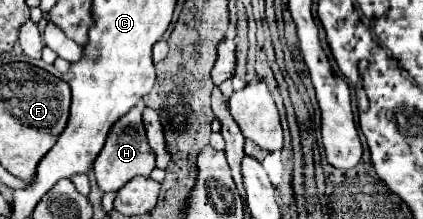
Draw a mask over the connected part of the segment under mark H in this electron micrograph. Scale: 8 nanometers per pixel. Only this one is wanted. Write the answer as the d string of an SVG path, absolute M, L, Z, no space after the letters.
M140 102L134 110L130 110L130 114L124 114L114 124L102 152L98 154L98 158L94 162L96 184L102 192L116 192L132 178L150 176L150 172L154 170L154 152L146 142L146 132L144 132L144 124L142 124L142 110L144 110L144 104Z

